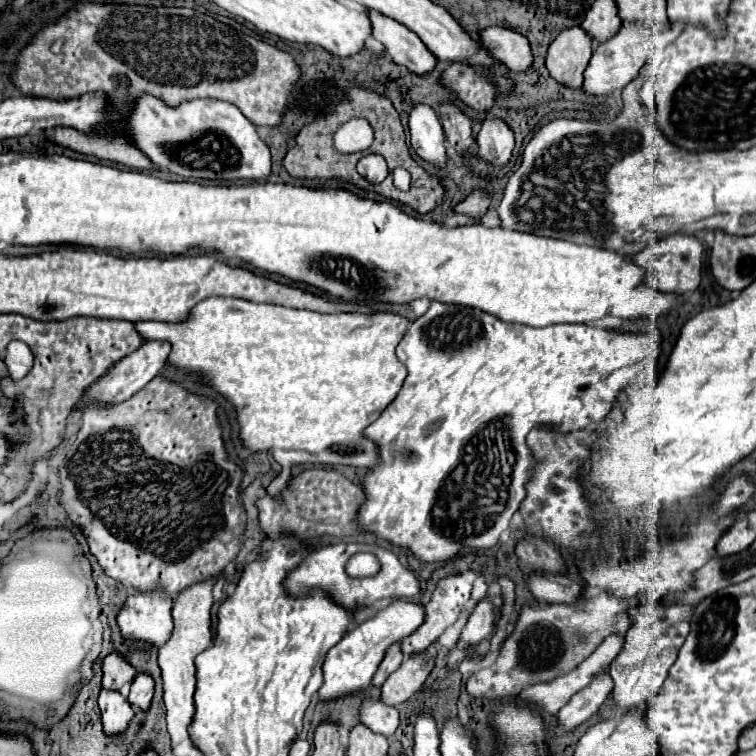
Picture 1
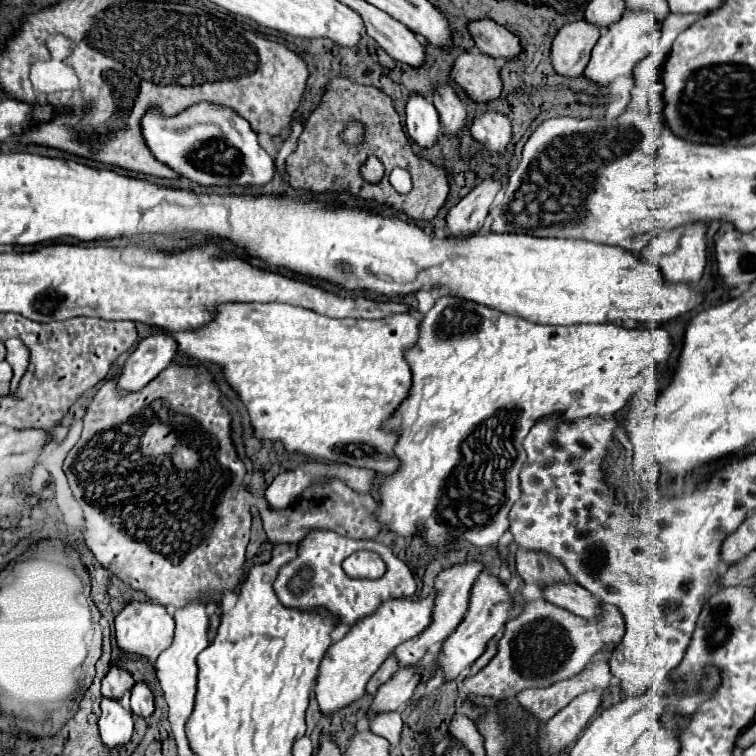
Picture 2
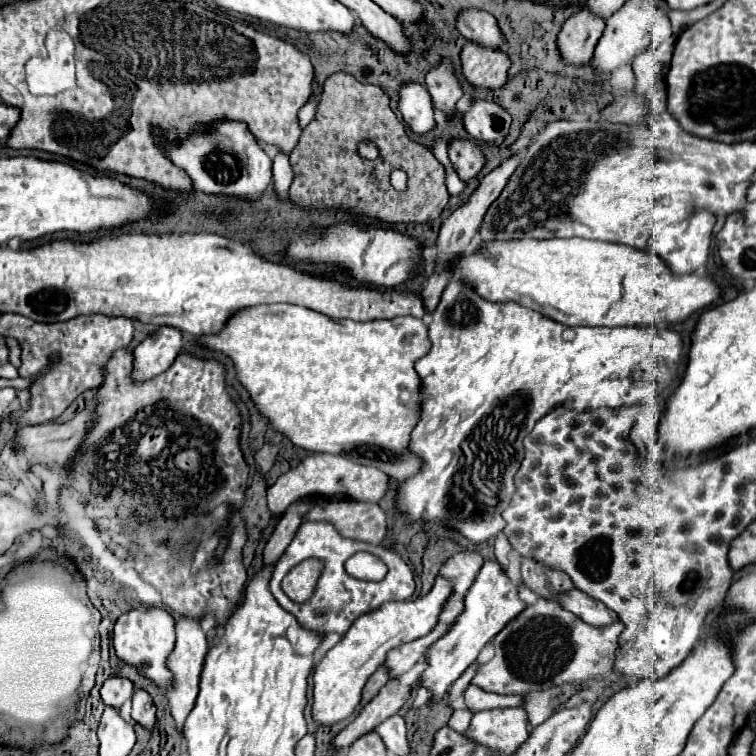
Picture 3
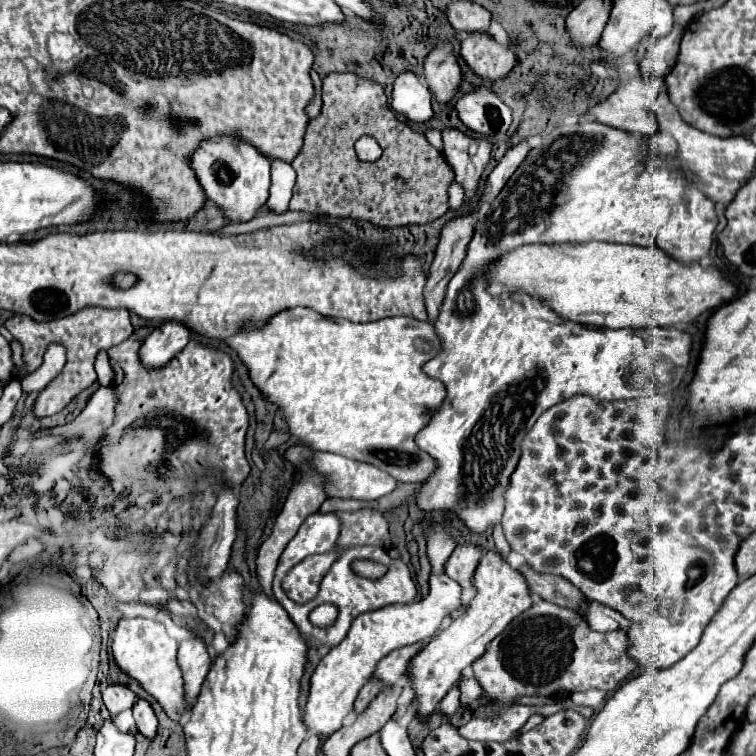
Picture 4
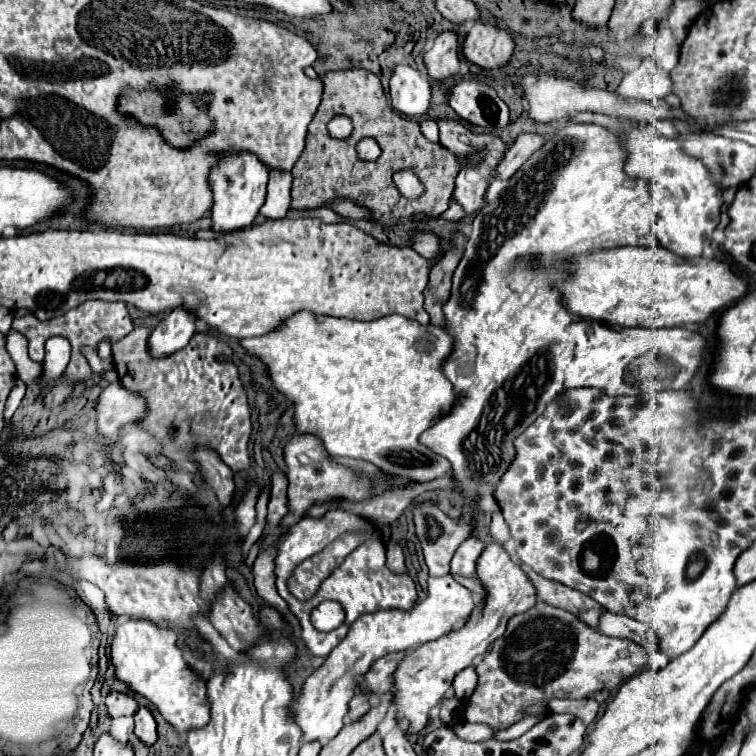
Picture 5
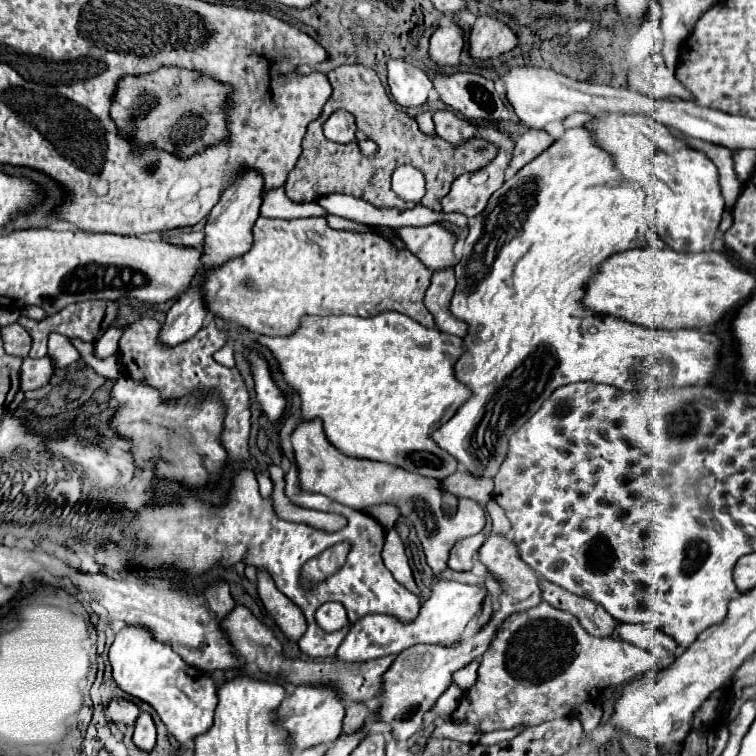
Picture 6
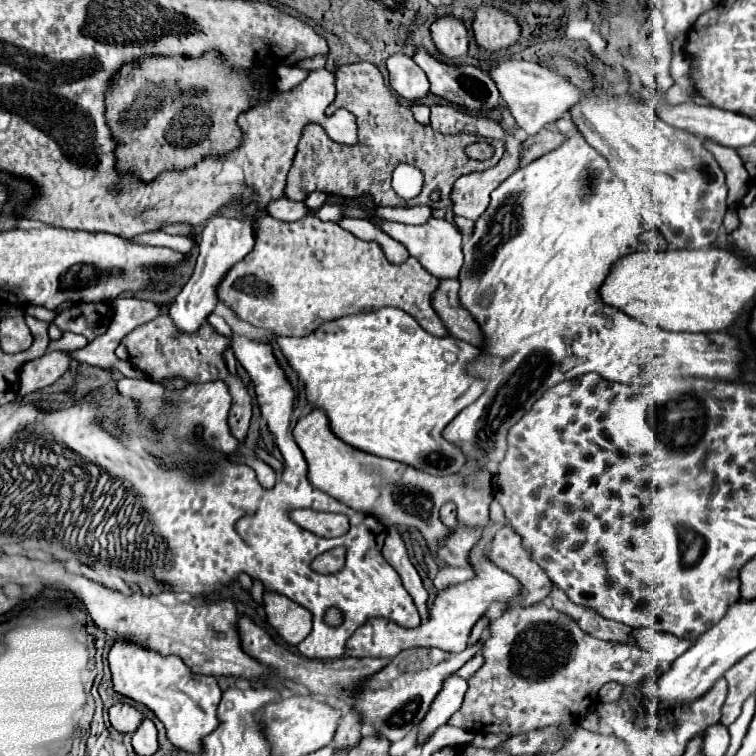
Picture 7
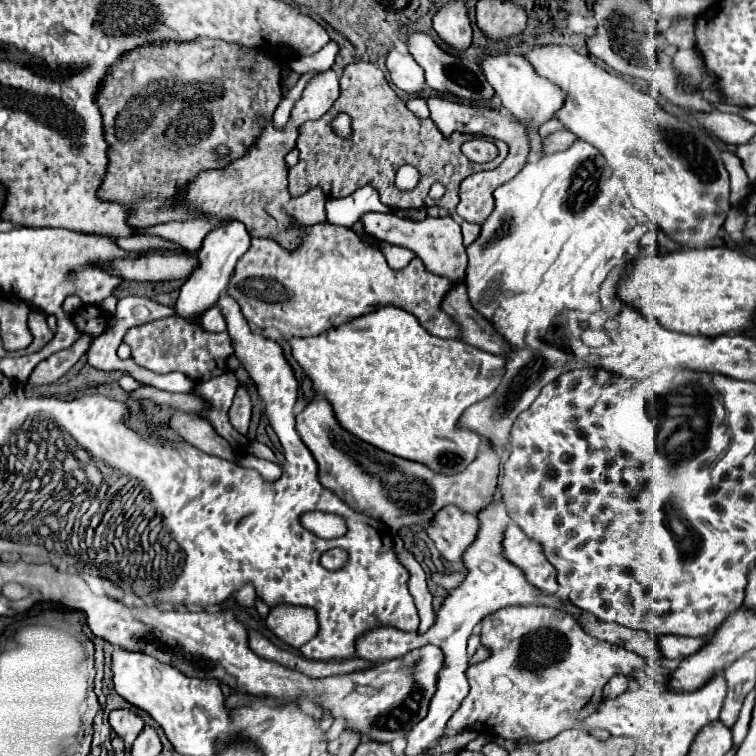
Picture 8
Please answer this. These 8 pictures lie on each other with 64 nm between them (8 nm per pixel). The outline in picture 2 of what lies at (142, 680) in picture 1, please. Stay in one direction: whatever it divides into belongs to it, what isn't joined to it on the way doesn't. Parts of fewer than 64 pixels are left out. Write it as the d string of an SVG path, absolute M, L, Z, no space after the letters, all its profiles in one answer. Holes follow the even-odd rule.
M138 682L132 688L132 714L140 716L140 718L150 718L154 712L154 698L152 692L148 690L148 686L144 682Z

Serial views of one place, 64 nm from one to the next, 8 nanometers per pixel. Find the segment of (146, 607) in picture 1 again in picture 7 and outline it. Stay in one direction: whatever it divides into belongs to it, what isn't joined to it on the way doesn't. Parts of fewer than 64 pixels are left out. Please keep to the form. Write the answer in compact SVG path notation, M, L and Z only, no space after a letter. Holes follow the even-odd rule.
M116 640L110 654L108 654L108 662L110 662L110 670L112 670L112 682L114 682L114 690L134 702L142 702L148 710L152 710L156 714L156 718L164 724L168 740L190 754L202 754L204 750L204 738L218 728L218 702L220 702L220 688L214 676L198 676L192 674L188 670L188 666L184 666L184 662L176 656L160 656L152 650L146 650L138 644L132 642L124 642L124 640Z

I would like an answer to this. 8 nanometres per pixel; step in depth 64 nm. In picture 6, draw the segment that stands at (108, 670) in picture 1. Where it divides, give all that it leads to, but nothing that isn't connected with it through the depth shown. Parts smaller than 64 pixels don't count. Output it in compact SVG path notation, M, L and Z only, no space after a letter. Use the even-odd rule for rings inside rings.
M112 700L108 706L108 716L112 718L112 722L116 724L126 724L132 726L136 722L136 718L140 716L140 710L134 702L130 700Z

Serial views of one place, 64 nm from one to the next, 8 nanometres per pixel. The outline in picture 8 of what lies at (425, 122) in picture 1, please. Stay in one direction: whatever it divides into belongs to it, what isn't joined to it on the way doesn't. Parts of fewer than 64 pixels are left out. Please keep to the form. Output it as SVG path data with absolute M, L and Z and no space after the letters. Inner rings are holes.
M392 48L386 56L386 68L390 70L392 82L406 94L418 94L426 84L422 68L412 60L410 54L400 54Z

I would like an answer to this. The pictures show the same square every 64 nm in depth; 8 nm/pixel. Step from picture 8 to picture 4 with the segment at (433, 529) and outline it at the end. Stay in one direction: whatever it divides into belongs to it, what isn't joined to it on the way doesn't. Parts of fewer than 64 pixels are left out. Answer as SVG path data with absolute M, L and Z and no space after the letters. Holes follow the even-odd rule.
M460 544L452 558L446 562L446 574L450 578L454 578L456 582L460 582L460 586L470 586L472 584L472 576L474 576L474 570L480 562L480 556L484 554L482 546L476 546L476 544Z

